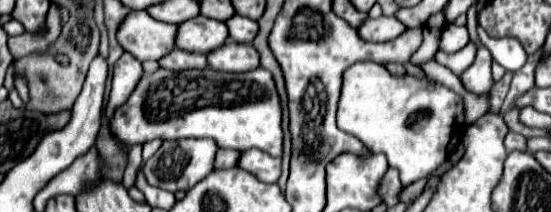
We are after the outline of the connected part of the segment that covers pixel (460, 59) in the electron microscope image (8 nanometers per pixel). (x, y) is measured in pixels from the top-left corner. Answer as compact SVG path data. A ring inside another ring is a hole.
M471 41L461 50L457 51L457 53L443 53L443 51L437 51L435 53L435 59L441 63L441 65L445 65L445 67L449 67L453 73L459 73L463 71L463 69L467 69L475 60L477 47Z

